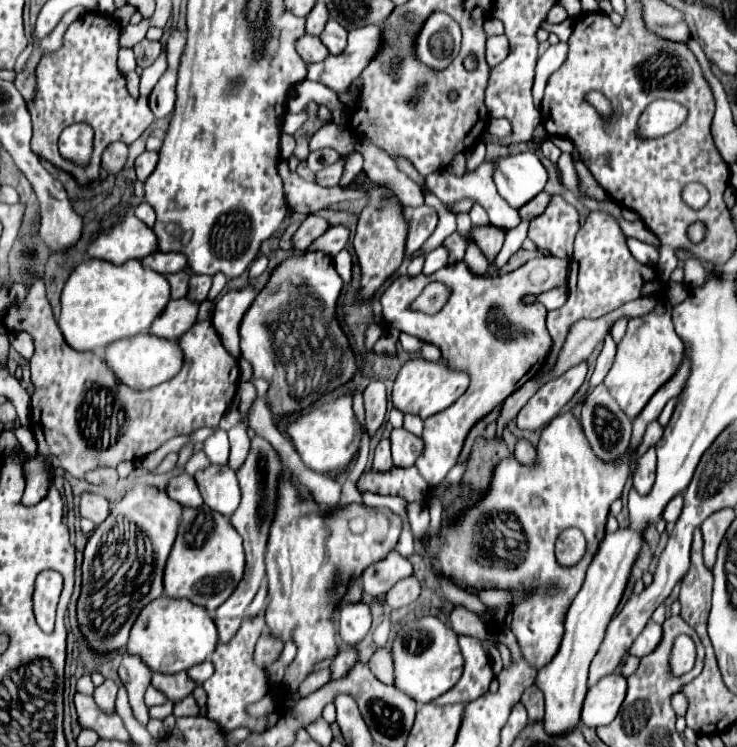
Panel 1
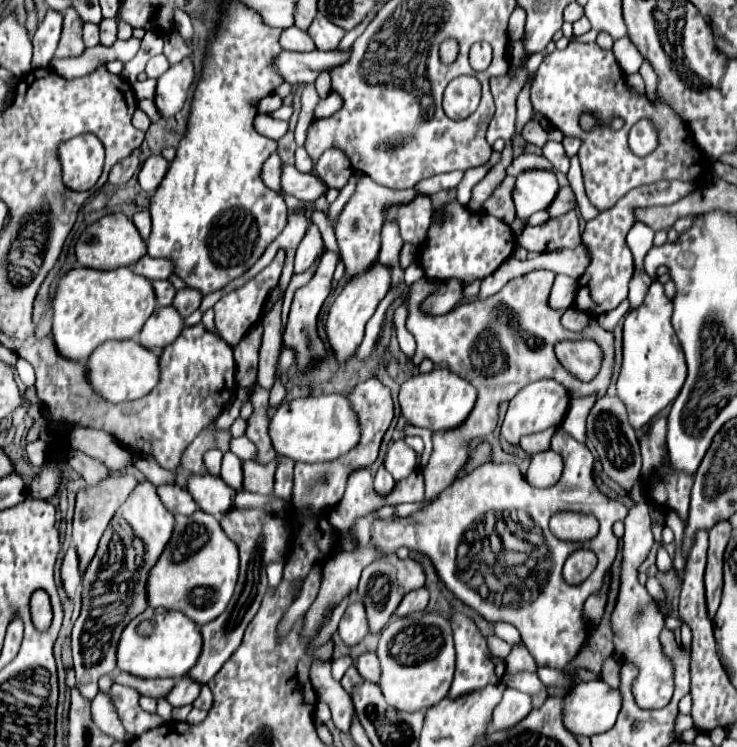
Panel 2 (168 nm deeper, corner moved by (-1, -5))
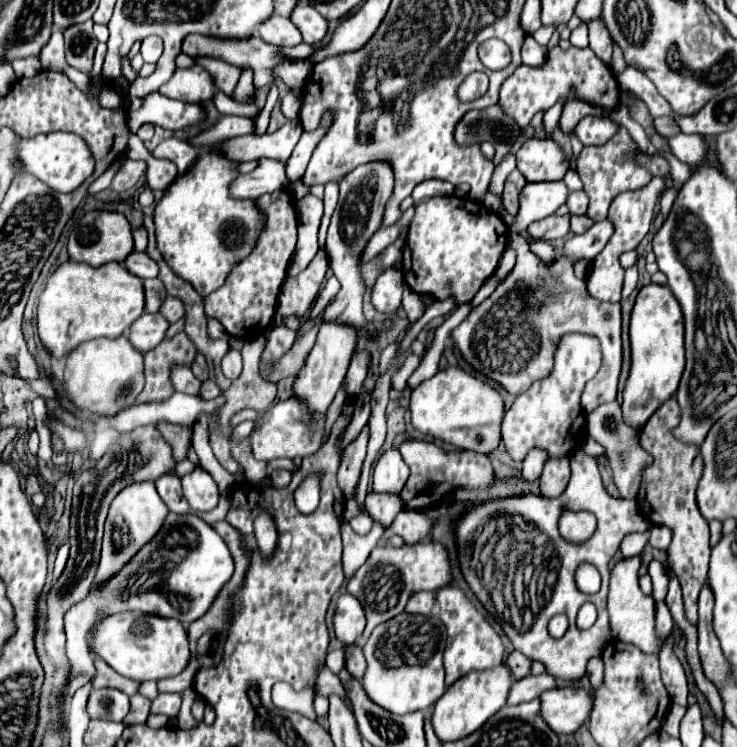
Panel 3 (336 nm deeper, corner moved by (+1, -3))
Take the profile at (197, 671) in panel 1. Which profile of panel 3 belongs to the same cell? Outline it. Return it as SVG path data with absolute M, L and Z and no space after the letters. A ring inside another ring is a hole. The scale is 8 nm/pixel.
M160 693L160 695L152 701L150 713L152 713L152 715L164 713L164 715L174 715L174 717L176 717L176 711L172 711L172 709L178 709L178 711L180 711L180 703L182 703L182 697L180 697L178 693Z

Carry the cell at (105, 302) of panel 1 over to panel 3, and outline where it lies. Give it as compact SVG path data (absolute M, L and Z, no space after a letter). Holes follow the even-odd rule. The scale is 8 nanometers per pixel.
M62 263L46 283L38 303L38 335L56 357L66 357L80 343L98 337L120 337L144 313L144 287L122 263L90 267L86 263Z

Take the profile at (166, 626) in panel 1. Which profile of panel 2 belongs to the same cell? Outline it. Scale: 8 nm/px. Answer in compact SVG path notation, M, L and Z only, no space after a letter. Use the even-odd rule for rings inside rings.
M148 607L142 615L134 617L118 643L118 667L120 671L136 677L172 677L180 679L190 671L202 653L200 627L180 611L152 609Z

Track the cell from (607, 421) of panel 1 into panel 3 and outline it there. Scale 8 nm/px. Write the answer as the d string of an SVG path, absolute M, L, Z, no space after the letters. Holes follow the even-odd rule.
M614 401L614 403L608 403L608 405L600 405L598 409L594 409L592 413L586 415L586 429L588 429L588 435L592 439L596 439L600 445L606 447L606 459L610 461L610 467L614 471L614 481L616 481L616 487L620 491L620 495L624 499L636 499L636 493L638 493L638 487L640 487L640 473L644 469L644 465L648 461L652 461L652 457L648 457L648 453L644 453L640 449L640 443L638 443L638 433L624 425L622 421L622 411L620 411L620 405Z

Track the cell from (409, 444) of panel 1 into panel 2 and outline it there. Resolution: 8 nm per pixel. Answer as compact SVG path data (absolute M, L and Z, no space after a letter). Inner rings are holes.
M398 439L390 445L384 457L384 465L396 481L406 479L418 467L418 453L412 447L408 447L404 439Z

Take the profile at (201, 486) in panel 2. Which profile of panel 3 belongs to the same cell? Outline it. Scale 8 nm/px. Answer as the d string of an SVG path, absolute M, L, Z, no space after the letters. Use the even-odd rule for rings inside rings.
M200 467L182 477L182 489L184 489L184 497L188 499L194 511L210 511L216 507L220 499L212 475Z

